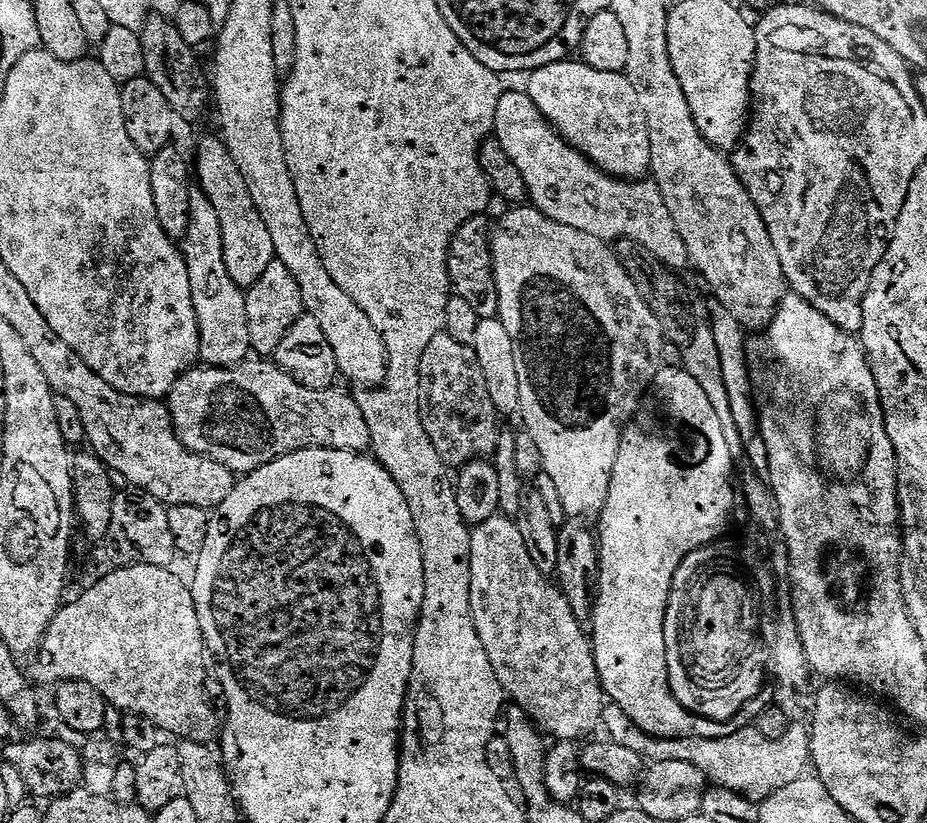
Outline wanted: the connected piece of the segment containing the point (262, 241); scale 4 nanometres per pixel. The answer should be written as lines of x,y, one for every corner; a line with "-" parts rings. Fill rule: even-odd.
236,164
226,166
222,174
194,174
200,185
199,191
210,198
214,210
218,210
218,222
222,226
222,246
224,261
230,278
242,289
249,289
250,282
257,282
276,259
274,242
270,242
270,230
262,222
262,214
254,210
254,198
242,178
-
236,178
236,180
234,180

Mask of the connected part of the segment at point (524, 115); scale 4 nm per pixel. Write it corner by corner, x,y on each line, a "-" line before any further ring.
532,100
528,104
503,104
499,101
496,124
508,124
508,116
516,116
516,144
512,144
512,136
508,136
508,144
501,144
504,136
494,136
494,139
502,146
502,150
506,150
510,162
518,166
518,174
522,174
526,182
531,203
539,212
546,214
546,218
562,222
562,226
574,226
574,230
582,230
582,234
594,234
594,238
605,242
632,240
645,248
653,260
669,270
689,267
688,251
655,179
621,180
597,168
578,149
570,147
556,133
555,128
545,120

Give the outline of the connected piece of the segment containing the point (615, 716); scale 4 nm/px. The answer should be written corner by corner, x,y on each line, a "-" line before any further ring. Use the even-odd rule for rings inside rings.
614,703
603,708
601,727
614,743
632,750
647,763
682,761
692,764
715,787
734,790
755,804
764,803
778,790
785,789
805,775
805,766
811,763
811,735
807,725
794,720
787,733
778,739
766,738
756,726
733,729
726,738
658,739
646,734

